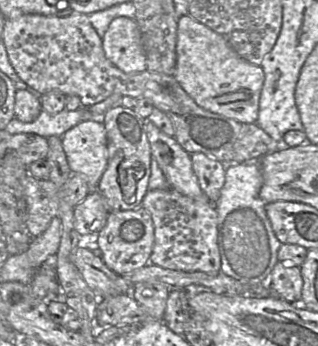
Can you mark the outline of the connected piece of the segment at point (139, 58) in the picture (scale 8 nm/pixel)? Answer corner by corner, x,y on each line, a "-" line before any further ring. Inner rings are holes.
113,19
102,38
102,47
105,57
124,73
139,73
147,69
141,33
134,19

